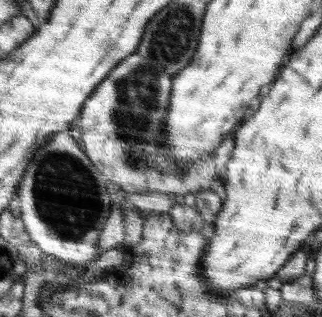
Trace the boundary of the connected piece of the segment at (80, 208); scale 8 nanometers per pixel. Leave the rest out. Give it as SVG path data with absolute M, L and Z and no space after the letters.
M68 131L54 132L52 136L48 136L46 145L43 145L32 157L20 180L18 195L21 221L30 239L40 246L43 253L54 255L70 266L87 267L88 263L98 259L100 253L96 251L96 244L99 243L100 231L110 215L113 203L106 191L108 182Z

